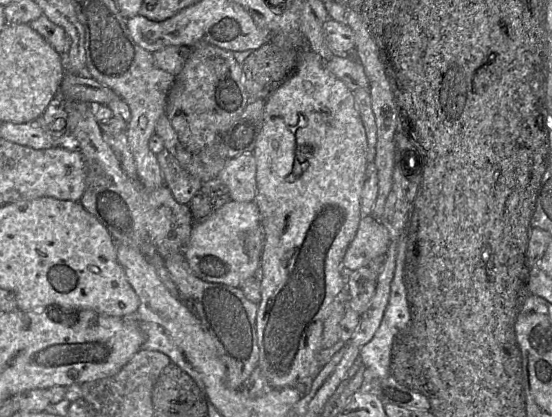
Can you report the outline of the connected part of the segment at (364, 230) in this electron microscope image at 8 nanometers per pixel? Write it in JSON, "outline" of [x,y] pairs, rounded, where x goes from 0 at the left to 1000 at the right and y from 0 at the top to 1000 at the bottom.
{"outline":[[[676,516],[652,523],[645,564],[634,583],[621,635],[629,650],[668,635],[668,628],[688,614],[697,614],[707,585],[707,568],[699,544]]]}

